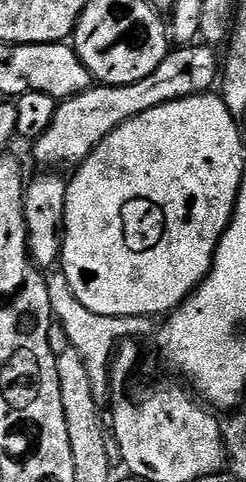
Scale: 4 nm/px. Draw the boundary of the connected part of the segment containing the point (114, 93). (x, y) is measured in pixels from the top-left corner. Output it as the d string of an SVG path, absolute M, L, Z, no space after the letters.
M195 43L193 45L183 45L170 51L162 63L156 67L147 78L140 79L128 86L91 87L85 93L76 97L67 97L57 106L55 117L51 125L37 140L33 142L34 157L43 165L46 171L58 171L61 165L77 167L82 164L82 160L107 137L112 130L120 127L125 121L131 121L133 117L138 117L144 111L152 111L152 107L160 107L164 103L179 101L185 97L194 97L198 93L209 93L215 88L220 77L220 57L213 48L205 43Z

